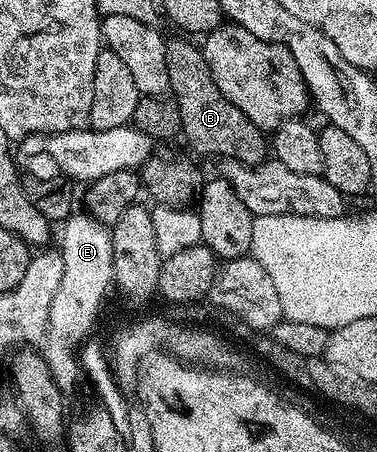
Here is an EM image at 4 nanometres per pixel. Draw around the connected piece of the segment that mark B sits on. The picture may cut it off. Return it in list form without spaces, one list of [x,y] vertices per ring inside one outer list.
[[[166,40],[166,61],[168,62],[168,82],[170,83],[169,95],[176,102],[180,110],[182,123],[182,136],[190,143],[194,152],[202,156],[218,156],[227,160],[239,160],[241,164],[261,164],[268,156],[268,136],[261,128],[247,118],[244,110],[232,106],[224,94],[220,94],[220,86],[212,78],[212,70],[208,70],[208,62],[204,58],[201,47],[197,43],[189,44],[186,40]]]

